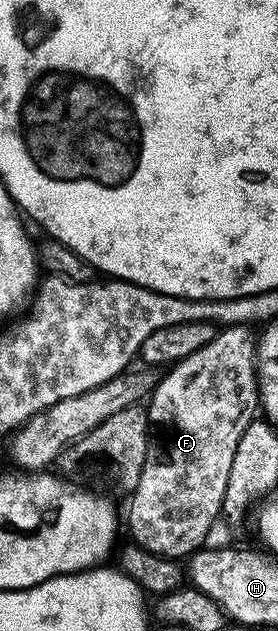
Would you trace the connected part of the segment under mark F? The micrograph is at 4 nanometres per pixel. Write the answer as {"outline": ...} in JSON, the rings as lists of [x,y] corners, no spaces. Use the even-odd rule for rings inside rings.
{"outline":[[[225,326],[210,340],[210,344],[206,344],[202,348],[198,348],[198,352],[194,352],[190,356],[186,356],[181,362],[175,363],[167,371],[168,374],[159,379],[155,390],[152,391],[146,402],[146,413],[149,423],[160,433],[160,438],[153,437],[151,439],[148,451],[146,452],[146,460],[142,464],[142,476],[138,476],[138,488],[134,488],[128,502],[128,530],[132,533],[131,541],[141,546],[144,550],[156,554],[160,558],[168,558],[175,560],[184,560],[196,553],[205,545],[204,542],[208,538],[208,533],[212,530],[216,518],[221,517],[224,507],[224,496],[226,494],[226,480],[230,480],[230,463],[234,460],[234,448],[238,448],[238,440],[242,436],[242,432],[246,432],[246,428],[254,421],[258,414],[258,403],[260,400],[260,391],[256,389],[256,339],[251,326]]]}

